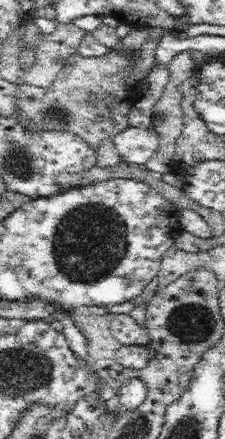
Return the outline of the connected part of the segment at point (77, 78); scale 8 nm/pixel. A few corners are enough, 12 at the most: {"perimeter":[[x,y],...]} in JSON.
{"perimeter":[[153,35],[125,53],[73,53],[47,88],[19,85],[21,118],[99,147],[125,127],[139,89],[129,65]]}

